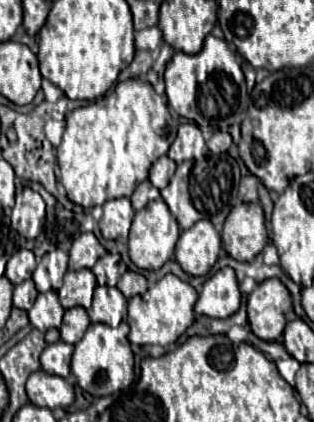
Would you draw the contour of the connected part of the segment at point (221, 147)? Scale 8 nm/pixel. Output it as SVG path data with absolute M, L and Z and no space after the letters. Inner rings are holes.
M217 130L207 141L207 147L212 154L222 154L227 152L227 148L229 148L232 143L232 137L228 132Z

